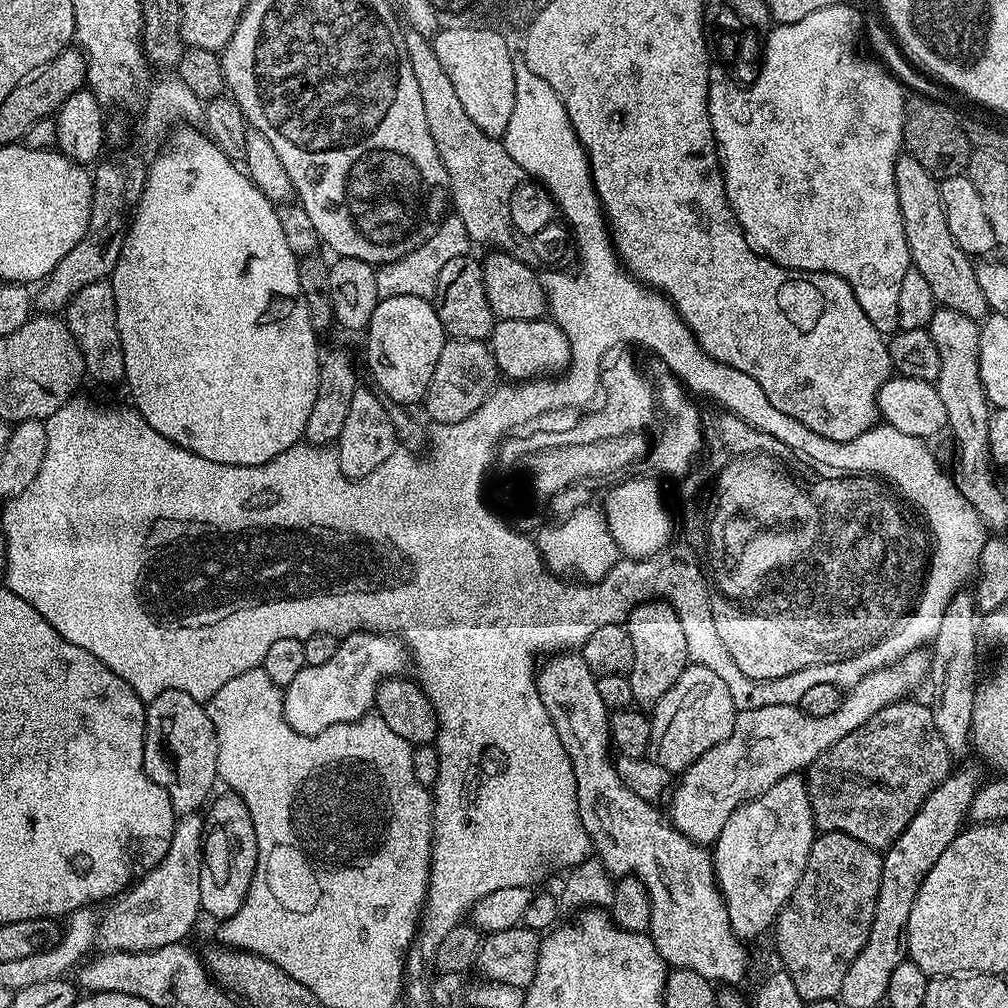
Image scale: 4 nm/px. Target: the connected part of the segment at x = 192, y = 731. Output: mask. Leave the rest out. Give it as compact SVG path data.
M166 690L147 701L144 769L151 780L166 790L177 817L199 813L209 803L212 787L218 784L218 742L214 722L210 722L207 707L201 701L182 694L182 690Z

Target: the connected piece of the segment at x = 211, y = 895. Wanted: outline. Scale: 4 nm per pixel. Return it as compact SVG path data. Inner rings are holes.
M224 790L218 796L203 813L204 865L200 875L200 907L207 915L209 912L216 922L223 922L238 914L238 906L242 906L250 890L250 882L256 873L258 842L246 802L242 802L239 794L231 790Z

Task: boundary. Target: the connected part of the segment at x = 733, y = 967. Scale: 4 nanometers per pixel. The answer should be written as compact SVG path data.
M569 650L549 655L545 660L548 661L545 664L543 661L536 673L538 698L542 698L542 706L546 706L554 722L554 730L558 730L562 750L566 750L570 758L576 783L578 814L595 855L613 877L633 875L646 886L650 898L648 932L665 964L672 968L694 970L694 974L702 974L702 978L713 982L721 980L719 983L724 986L739 985L739 980L748 972L748 952L744 949L747 947L730 926L724 895L720 893L720 886L716 882L712 852L705 845L696 844L686 838L686 834L682 834L672 825L671 819L664 817L663 820L660 817L660 812L656 809L659 807L638 798L638 794L634 794L634 790L630 790L630 786L622 782L612 749L610 713L598 694L597 676L592 673L590 666L586 666L583 655L579 651Z

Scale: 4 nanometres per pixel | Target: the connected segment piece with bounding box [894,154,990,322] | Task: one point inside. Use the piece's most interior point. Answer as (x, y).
(932, 251)

